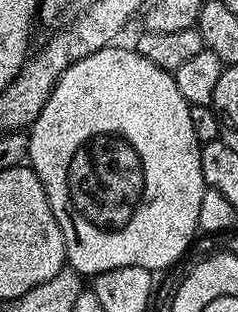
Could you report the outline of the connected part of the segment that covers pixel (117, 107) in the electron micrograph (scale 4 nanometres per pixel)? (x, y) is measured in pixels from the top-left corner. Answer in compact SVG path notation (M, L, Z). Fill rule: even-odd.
M121 44L104 46L99 52L88 54L83 60L71 64L71 68L67 68L67 72L61 74L47 104L43 104L43 112L39 112L39 116L33 121L28 131L27 162L37 173L37 179L43 184L45 195L51 204L51 212L63 232L66 263L80 275L94 276L128 265L138 265L139 268L159 272L167 269L168 266L175 265L184 256L185 249L192 244L193 237L198 236L199 206L202 203L206 184L203 180L201 163L203 143L195 136L195 128L191 128L189 107L189 102L183 100L179 88L175 88L175 80L170 71L151 64L151 60L143 60L143 56L139 56L136 49L124 50Z

